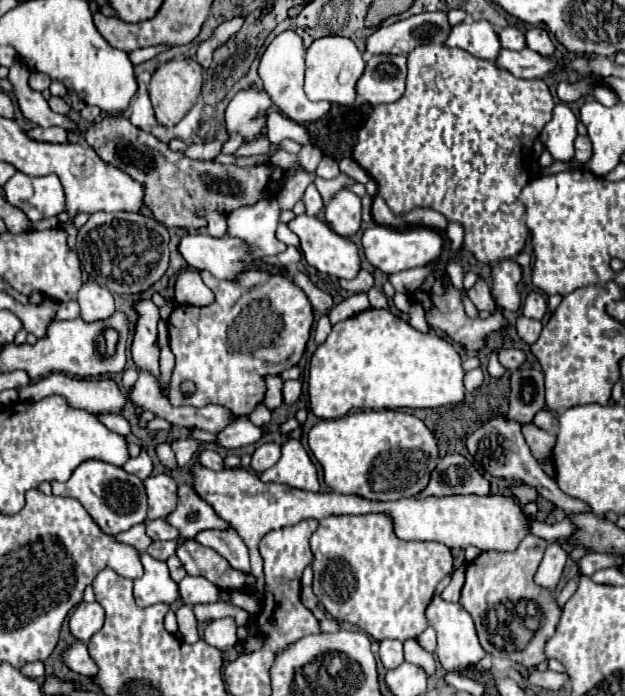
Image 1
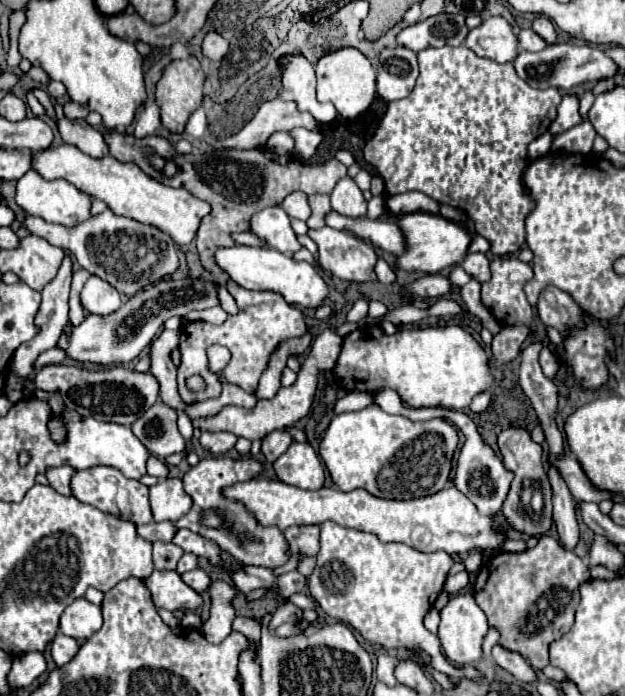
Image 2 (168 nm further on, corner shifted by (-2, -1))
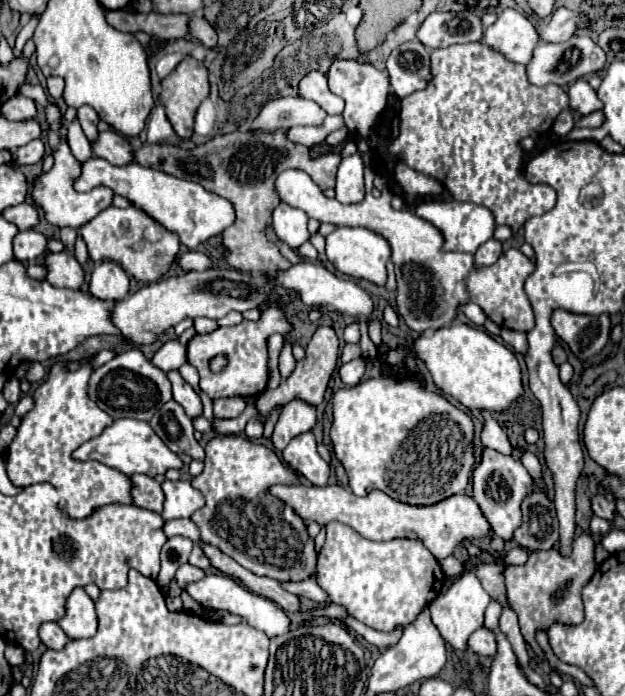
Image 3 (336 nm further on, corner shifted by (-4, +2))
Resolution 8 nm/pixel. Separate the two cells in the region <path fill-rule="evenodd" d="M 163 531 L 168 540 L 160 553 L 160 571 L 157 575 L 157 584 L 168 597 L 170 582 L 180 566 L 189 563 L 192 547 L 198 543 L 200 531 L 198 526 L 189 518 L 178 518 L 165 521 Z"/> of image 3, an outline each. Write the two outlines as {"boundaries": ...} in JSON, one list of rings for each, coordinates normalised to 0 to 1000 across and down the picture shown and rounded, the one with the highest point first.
{"boundaries":[[[[285,744],[264,749],[261,753],[261,763],[267,773],[294,770],[294,773],[302,773],[312,782],[322,774],[317,756],[314,756],[307,747],[302,747],[302,744]]],[[[294,770],[269,773],[256,795],[256,820],[251,826],[251,839],[261,852],[269,858],[272,836],[278,833],[278,825],[288,813],[302,809],[302,799],[312,780]]]]}

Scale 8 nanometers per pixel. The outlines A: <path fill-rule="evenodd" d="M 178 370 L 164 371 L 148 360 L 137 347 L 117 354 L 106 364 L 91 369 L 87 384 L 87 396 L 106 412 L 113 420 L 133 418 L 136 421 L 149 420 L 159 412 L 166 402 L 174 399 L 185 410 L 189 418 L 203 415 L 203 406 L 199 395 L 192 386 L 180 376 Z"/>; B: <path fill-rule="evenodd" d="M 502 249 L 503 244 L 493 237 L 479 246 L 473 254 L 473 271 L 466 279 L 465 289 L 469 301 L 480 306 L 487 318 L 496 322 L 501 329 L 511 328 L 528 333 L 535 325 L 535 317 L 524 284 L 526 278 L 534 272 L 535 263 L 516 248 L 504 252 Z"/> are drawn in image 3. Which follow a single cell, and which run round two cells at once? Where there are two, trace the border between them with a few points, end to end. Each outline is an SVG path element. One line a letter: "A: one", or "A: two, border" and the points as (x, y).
A: two, border (165, 373), (170, 382), (173, 398)
B: two, border (503, 253), (490, 265), (473, 269)

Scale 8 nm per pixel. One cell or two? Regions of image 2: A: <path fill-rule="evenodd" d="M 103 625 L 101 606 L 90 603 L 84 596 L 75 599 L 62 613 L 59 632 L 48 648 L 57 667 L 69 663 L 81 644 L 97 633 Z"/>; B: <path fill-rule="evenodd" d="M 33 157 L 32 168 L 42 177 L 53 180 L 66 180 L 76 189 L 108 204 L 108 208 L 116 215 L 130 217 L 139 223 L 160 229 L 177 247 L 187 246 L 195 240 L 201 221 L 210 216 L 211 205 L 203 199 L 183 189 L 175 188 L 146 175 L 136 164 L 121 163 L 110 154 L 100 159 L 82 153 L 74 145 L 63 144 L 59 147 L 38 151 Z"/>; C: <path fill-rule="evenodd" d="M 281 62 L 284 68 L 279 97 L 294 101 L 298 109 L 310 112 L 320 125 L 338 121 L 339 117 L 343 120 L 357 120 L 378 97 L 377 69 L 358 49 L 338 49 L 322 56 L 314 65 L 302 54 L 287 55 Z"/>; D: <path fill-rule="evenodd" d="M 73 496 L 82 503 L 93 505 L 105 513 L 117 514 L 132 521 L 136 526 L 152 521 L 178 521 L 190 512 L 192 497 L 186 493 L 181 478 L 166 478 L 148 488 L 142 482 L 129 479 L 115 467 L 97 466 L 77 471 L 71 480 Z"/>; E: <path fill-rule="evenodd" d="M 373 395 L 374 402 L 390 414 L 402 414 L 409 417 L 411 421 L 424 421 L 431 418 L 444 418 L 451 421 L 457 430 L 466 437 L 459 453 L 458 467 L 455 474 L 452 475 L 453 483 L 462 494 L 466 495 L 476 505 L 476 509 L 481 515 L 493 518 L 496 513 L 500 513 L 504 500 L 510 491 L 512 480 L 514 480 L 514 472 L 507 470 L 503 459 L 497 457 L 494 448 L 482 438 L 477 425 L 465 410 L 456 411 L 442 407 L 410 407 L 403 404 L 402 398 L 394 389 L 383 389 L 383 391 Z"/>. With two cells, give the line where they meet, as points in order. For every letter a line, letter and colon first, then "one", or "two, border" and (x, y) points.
A: two, border (59, 632), (71, 636), (80, 644)
B: one
C: two, border (314, 65), (316, 97), (320, 101), (329, 101), (333, 105), (338, 117)
D: two, border (149, 488), (148, 499), (153, 520)
E: one

